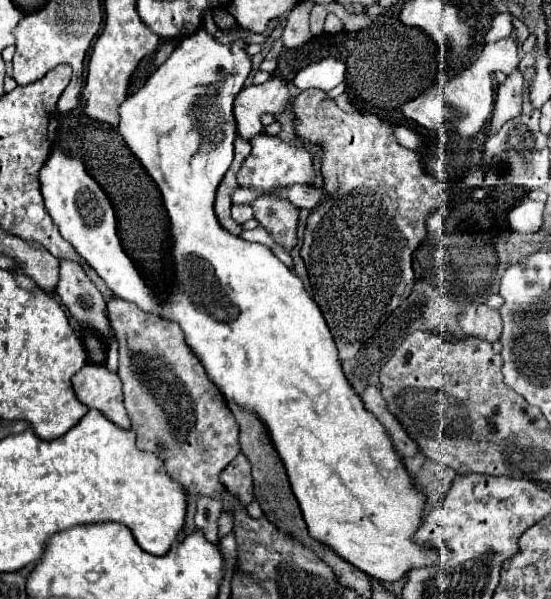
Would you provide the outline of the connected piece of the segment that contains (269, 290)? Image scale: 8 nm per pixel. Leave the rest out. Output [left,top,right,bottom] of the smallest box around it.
[40,28,436,582]

